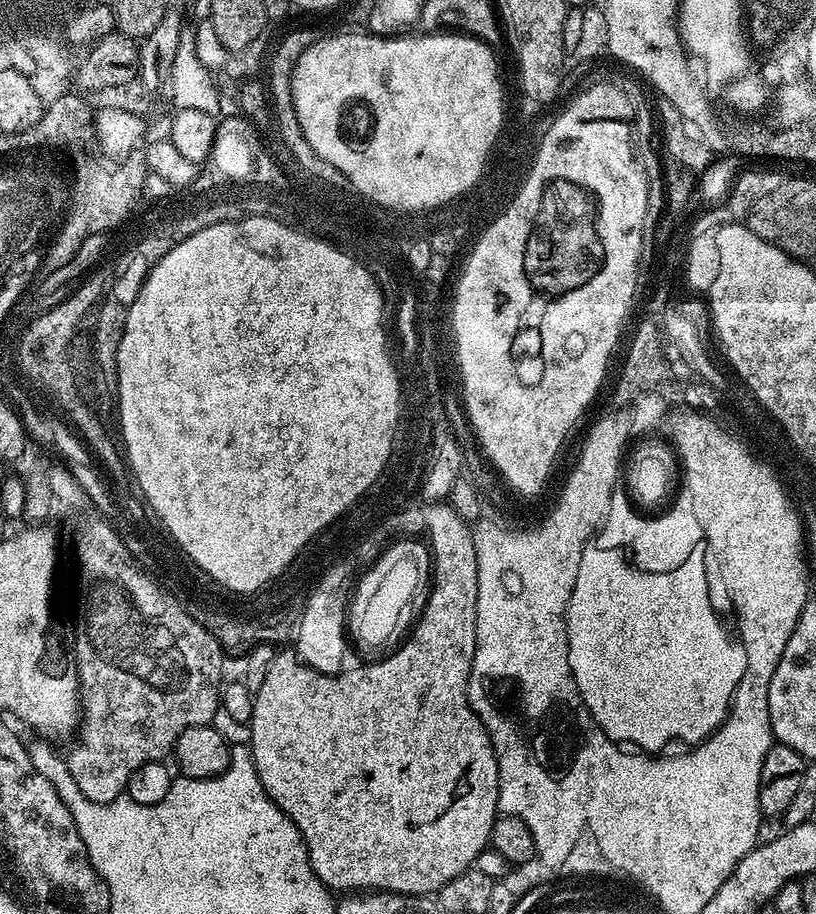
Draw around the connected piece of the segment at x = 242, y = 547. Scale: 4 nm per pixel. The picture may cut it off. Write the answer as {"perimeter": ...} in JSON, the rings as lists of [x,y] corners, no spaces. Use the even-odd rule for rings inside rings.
{"perimeter":[[[247,216],[247,217],[245,217],[245,218],[244,218],[244,219],[243,219],[243,220],[236,220],[236,221],[234,221],[234,222],[232,222],[232,223],[227,223],[227,224],[215,224],[215,225],[214,225],[214,226],[210,226],[210,227],[209,227],[209,228],[207,228],[207,229],[206,229],[206,230],[198,230],[198,234],[194,234],[194,235],[193,235],[193,236],[191,236],[191,237],[190,237],[190,238],[186,238],[186,239],[185,239],[185,240],[181,240],[181,241],[180,241],[180,243],[179,243],[179,244],[175,244],[175,245],[174,245],[174,246],[173,246],[173,247],[172,247],[172,248],[170,248],[170,249],[168,249],[168,251],[167,251],[167,252],[165,252],[165,253],[164,253],[164,257],[163,257],[163,258],[161,258],[161,260],[159,260],[159,262],[157,262],[157,263],[156,263],[156,264],[155,264],[155,265],[154,265],[154,267],[153,267],[153,268],[152,268],[152,271],[151,271],[151,272],[149,272],[149,273],[148,273],[148,275],[147,275],[147,276],[145,276],[145,277],[144,277],[144,282],[143,282],[143,284],[141,284],[141,286],[140,286],[140,289],[139,289],[139,290],[138,290],[138,294],[137,294],[137,295],[136,295],[136,296],[135,296],[135,297],[134,297],[134,299],[132,299],[132,302],[131,302],[131,304],[129,304],[129,305],[127,305],[127,308],[126,308],[126,309],[127,309],[127,312],[126,312],[126,314],[125,314],[125,328],[124,328],[124,330],[123,330],[123,331],[121,331],[121,342],[120,342],[120,345],[119,345],[119,346],[118,346],[118,348],[117,348],[117,354],[116,354],[116,368],[115,368],[115,371],[116,371],[116,373],[117,373],[117,374],[118,374],[118,427],[119,427],[119,430],[120,430],[120,434],[121,434],[121,437],[122,437],[122,447],[123,447],[123,449],[124,449],[124,451],[125,451],[125,453],[126,453],[126,464],[127,464],[127,467],[128,467],[128,468],[129,468],[129,469],[130,469],[130,472],[131,472],[131,475],[132,475],[132,476],[133,476],[133,477],[134,477],[134,479],[135,479],[135,481],[136,481],[136,484],[137,484],[137,485],[138,485],[138,487],[139,487],[139,488],[140,488],[140,490],[141,490],[141,492],[143,492],[143,493],[144,493],[144,496],[145,496],[145,498],[147,498],[147,499],[148,499],[148,504],[149,504],[149,505],[150,505],[150,507],[151,507],[151,508],[153,508],[153,510],[155,510],[155,511],[156,511],[156,516],[157,516],[157,517],[158,517],[158,518],[160,518],[160,519],[161,519],[161,520],[163,520],[163,521],[165,521],[165,522],[166,522],[166,527],[168,527],[168,528],[172,528],[172,532],[173,532],[173,533],[174,533],[174,538],[175,538],[175,539],[176,539],[176,541],[177,541],[177,542],[178,542],[178,546],[180,546],[180,547],[181,547],[181,550],[182,550],[182,551],[183,551],[183,552],[185,552],[185,553],[186,553],[186,555],[188,555],[188,556],[189,556],[189,557],[190,557],[190,558],[191,558],[191,560],[192,560],[192,561],[194,561],[194,562],[195,562],[195,564],[197,564],[197,566],[199,566],[199,567],[200,567],[200,569],[202,569],[202,570],[203,570],[203,572],[205,572],[205,574],[207,574],[207,576],[208,576],[208,578],[209,578],[209,579],[210,579],[210,580],[216,580],[216,581],[217,581],[217,582],[218,582],[218,583],[220,583],[220,585],[222,585],[222,587],[223,587],[223,588],[228,588],[228,589],[230,589],[230,591],[232,591],[232,592],[233,592],[233,591],[234,591],[234,590],[251,590],[251,588],[253,588],[253,587],[254,587],[254,585],[256,585],[256,584],[260,584],[260,583],[261,583],[261,582],[264,582],[264,583],[265,583],[265,584],[266,584],[266,583],[270,583],[270,582],[271,582],[271,581],[270,581],[270,580],[269,580],[269,579],[268,579],[268,576],[273,576],[273,574],[275,574],[275,573],[276,573],[276,571],[278,571],[278,570],[279,570],[279,568],[284,568],[284,564],[285,564],[285,563],[287,563],[287,564],[289,564],[289,565],[291,565],[291,566],[292,566],[292,565],[293,565],[293,562],[294,562],[294,561],[295,561],[295,560],[296,560],[296,558],[295,558],[295,556],[296,556],[296,555],[298,555],[298,556],[300,556],[300,555],[301,555],[301,553],[303,553],[303,552],[304,552],[304,550],[303,550],[303,548],[302,548],[302,545],[303,545],[303,544],[304,544],[304,543],[305,543],[305,542],[307,542],[307,540],[308,540],[308,536],[312,536],[312,535],[314,535],[314,534],[315,534],[315,532],[316,532],[316,529],[317,529],[317,528],[320,528],[320,527],[321,527],[321,526],[322,526],[322,525],[324,525],[324,523],[327,523],[327,522],[328,522],[328,520],[330,520],[330,519],[332,519],[332,517],[333,517],[333,515],[336,515],[336,513],[340,513],[340,512],[341,512],[341,509],[342,509],[342,508],[343,508],[343,506],[345,506],[345,505],[346,505],[346,504],[348,504],[348,503],[349,503],[349,501],[351,501],[351,500],[353,500],[353,495],[355,495],[355,493],[356,493],[356,491],[358,491],[358,490],[359,490],[359,488],[361,488],[361,487],[363,487],[363,484],[365,484],[365,482],[366,482],[366,481],[368,481],[368,480],[372,480],[372,475],[373,475],[373,474],[375,474],[375,473],[376,473],[376,472],[379,472],[379,471],[380,471],[380,463],[382,463],[382,458],[383,458],[383,457],[384,457],[384,456],[388,456],[388,440],[390,440],[390,438],[388,438],[388,424],[394,424],[394,378],[392,378],[392,376],[388,376],[388,372],[386,372],[386,370],[384,370],[384,368],[382,368],[382,366],[380,366],[380,356],[378,356],[378,344],[372,344],[372,316],[378,316],[378,312],[372,312],[372,294],[370,294],[370,280],[364,280],[364,273],[366,273],[366,271],[367,271],[367,270],[366,270],[366,268],[365,268],[365,270],[363,270],[363,271],[362,271],[362,272],[359,272],[359,270],[358,270],[358,268],[359,268],[359,267],[360,267],[360,266],[361,266],[361,264],[340,264],[340,262],[342,262],[342,260],[344,260],[344,259],[345,259],[345,258],[347,258],[347,256],[345,256],[345,255],[341,255],[341,254],[339,254],[339,252],[338,252],[338,250],[337,250],[337,249],[336,249],[336,246],[334,246],[334,245],[328,245],[328,244],[327,244],[327,243],[326,243],[326,242],[325,242],[325,241],[318,241],[318,240],[316,240],[316,239],[315,239],[315,238],[314,238],[314,237],[310,237],[310,236],[307,236],[307,235],[306,235],[306,234],[304,234],[304,233],[298,233],[298,232],[297,232],[297,231],[296,231],[296,230],[292,230],[292,229],[291,229],[291,228],[290,228],[290,226],[286,226],[286,225],[284,225],[284,224],[283,224],[283,223],[282,223],[282,222],[280,222],[280,221],[278,221],[278,220],[272,220],[272,219],[271,219],[271,218],[270,218],[270,217],[268,217],[268,216]]]}

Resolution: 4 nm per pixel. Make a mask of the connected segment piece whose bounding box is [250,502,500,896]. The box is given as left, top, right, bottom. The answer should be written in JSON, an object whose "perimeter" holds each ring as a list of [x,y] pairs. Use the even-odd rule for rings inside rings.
{"perimeter":[[[447,502],[433,504],[433,510],[428,515],[428,525],[430,525],[426,532],[426,543],[430,549],[428,601],[425,604],[423,601],[410,635],[399,647],[380,658],[385,660],[364,662],[361,668],[349,667],[339,675],[316,672],[301,662],[295,651],[280,650],[270,662],[270,670],[266,670],[262,690],[254,694],[250,747],[252,760],[256,764],[256,777],[260,779],[266,794],[280,807],[284,815],[295,822],[300,832],[300,839],[308,847],[308,857],[316,877],[336,894],[397,892],[403,896],[427,896],[439,893],[442,885],[450,882],[450,878],[473,867],[480,852],[489,847],[492,827],[500,807],[500,775],[496,751],[488,727],[478,718],[468,700],[468,679],[474,654],[478,651],[480,622],[480,558],[478,549],[474,546],[473,529],[462,518],[458,518],[452,505]]]}

